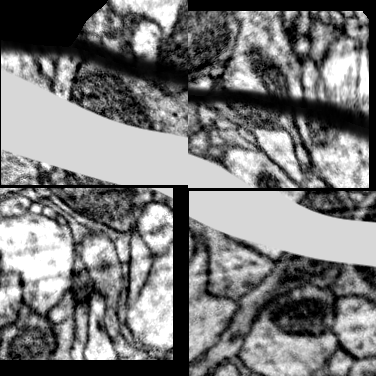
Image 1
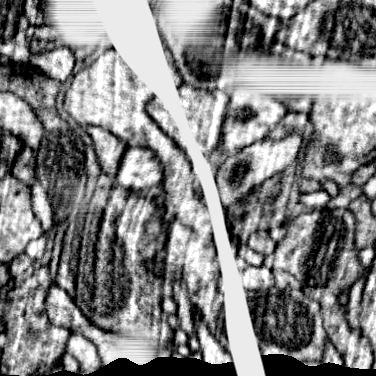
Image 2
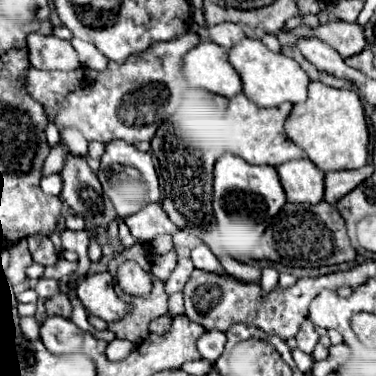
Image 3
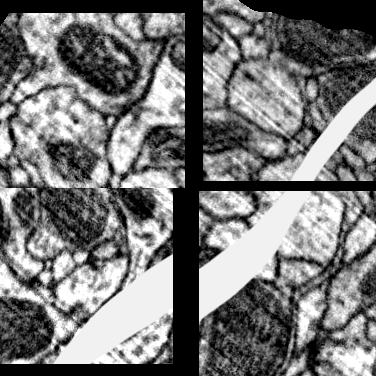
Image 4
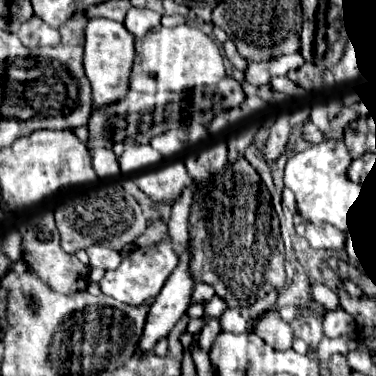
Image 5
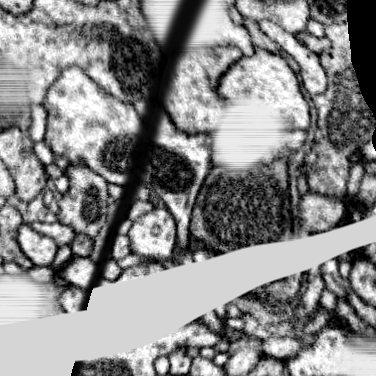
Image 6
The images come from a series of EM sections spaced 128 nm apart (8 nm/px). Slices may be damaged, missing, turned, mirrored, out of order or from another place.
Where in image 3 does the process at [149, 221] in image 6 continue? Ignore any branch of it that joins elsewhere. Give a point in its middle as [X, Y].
[202, 258]

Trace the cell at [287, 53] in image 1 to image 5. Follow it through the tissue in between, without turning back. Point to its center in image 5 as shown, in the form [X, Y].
[65, 273]

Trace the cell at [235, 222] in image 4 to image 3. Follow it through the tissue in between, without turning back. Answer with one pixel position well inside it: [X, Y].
[303, 182]

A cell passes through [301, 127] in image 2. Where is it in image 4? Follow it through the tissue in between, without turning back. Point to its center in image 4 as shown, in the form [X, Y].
[78, 208]

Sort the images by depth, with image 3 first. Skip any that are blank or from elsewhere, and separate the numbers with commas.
3, 6, 4, 5, 1, 2

